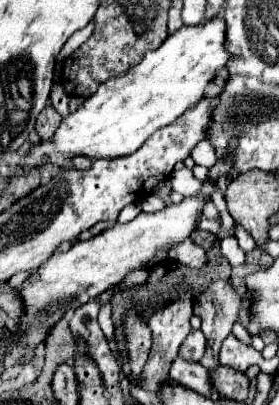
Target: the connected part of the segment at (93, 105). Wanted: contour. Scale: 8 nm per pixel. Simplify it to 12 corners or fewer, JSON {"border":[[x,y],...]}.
{"border":[[221,17],[183,25],[137,67],[111,77],[51,141],[123,157],[203,99],[227,67]]}

